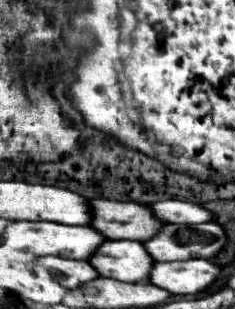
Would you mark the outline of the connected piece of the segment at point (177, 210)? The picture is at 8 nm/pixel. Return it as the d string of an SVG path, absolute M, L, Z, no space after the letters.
M164 200L150 204L152 212L166 224L200 224L214 220L214 214L194 202Z

